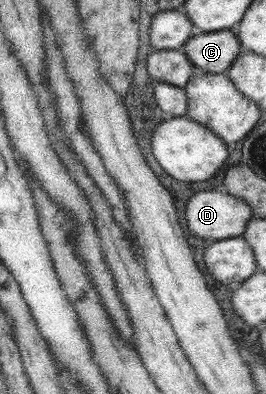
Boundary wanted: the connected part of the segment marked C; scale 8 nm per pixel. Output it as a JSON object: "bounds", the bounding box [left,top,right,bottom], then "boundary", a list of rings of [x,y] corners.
{"bounds":[182,30,240,74],"boundary":[[[234,30],[195,32],[186,40],[182,52],[197,73],[222,74],[238,57],[240,41],[234,36]]]}

